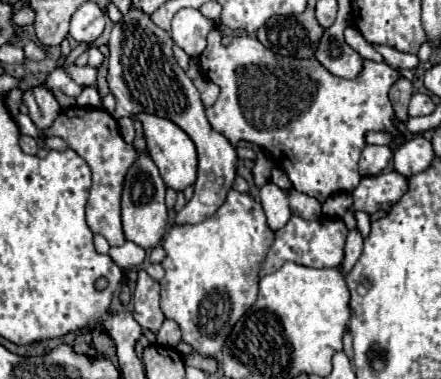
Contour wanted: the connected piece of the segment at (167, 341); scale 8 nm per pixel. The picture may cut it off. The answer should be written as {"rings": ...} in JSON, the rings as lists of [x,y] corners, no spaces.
{"rings":[[[165,319],[165,323],[161,325],[161,329],[157,331],[157,345],[161,347],[175,347],[181,341],[181,331],[179,325],[171,319]]]}

